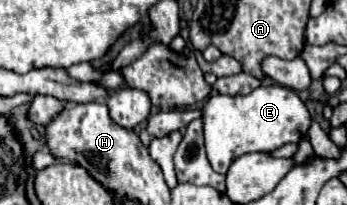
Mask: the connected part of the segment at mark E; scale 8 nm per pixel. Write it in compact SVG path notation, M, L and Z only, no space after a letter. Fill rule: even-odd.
M261 85L247 95L221 95L213 93L201 105L201 121L205 133L205 147L211 167L217 173L227 173L229 165L245 153L271 153L285 143L297 143L307 135L311 125L311 115L305 103L297 97L293 89L281 85Z

